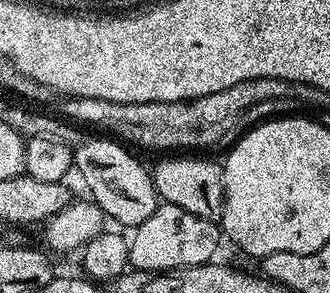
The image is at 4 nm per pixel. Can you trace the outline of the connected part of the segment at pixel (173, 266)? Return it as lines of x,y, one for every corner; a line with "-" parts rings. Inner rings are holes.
163,202
156,205
149,220
130,231
128,263
132,270
154,274
204,266
216,257
214,254
219,250
219,238
221,242
221,230
216,223
193,216
193,212
185,212
185,208
177,208
177,204

